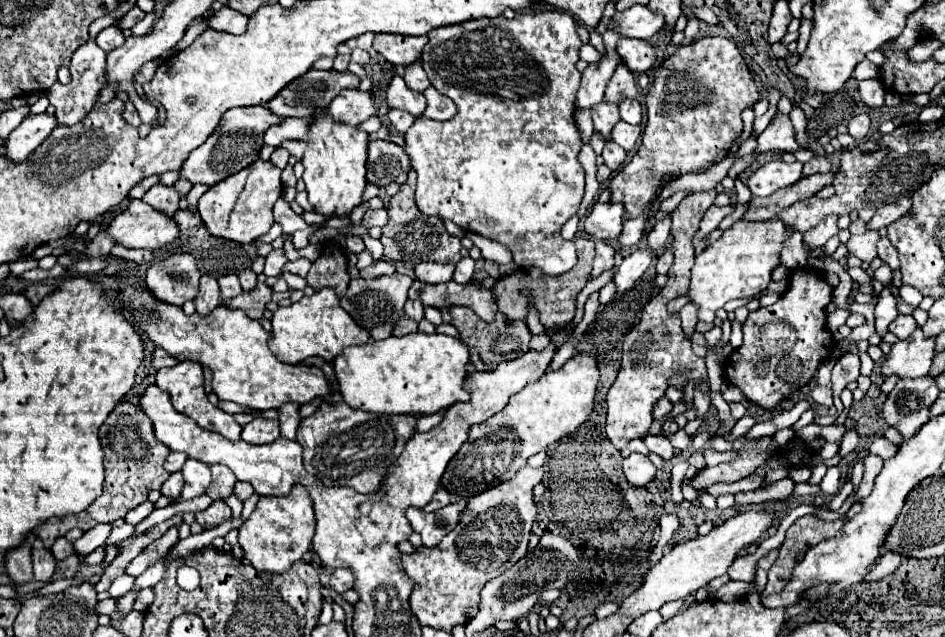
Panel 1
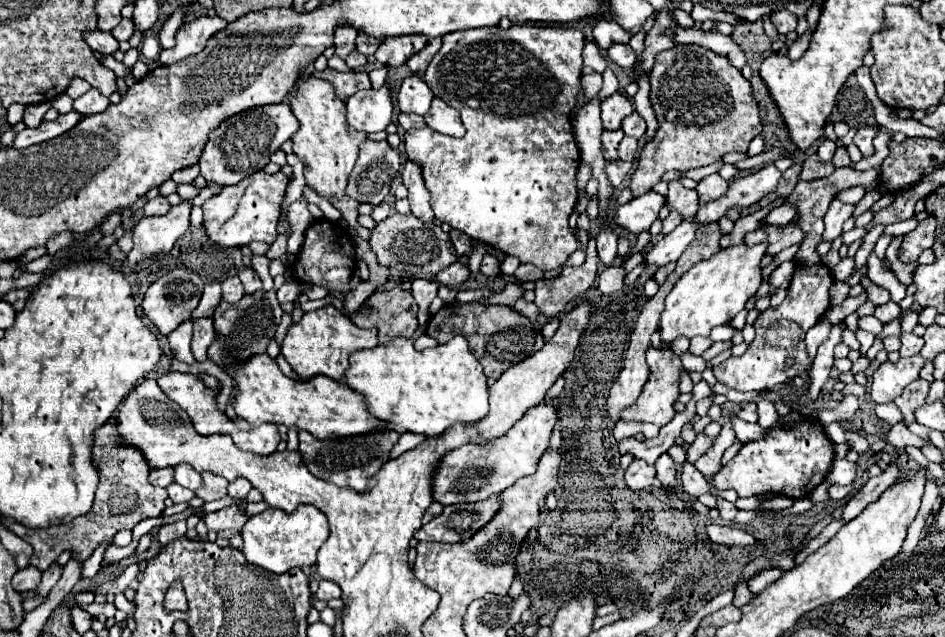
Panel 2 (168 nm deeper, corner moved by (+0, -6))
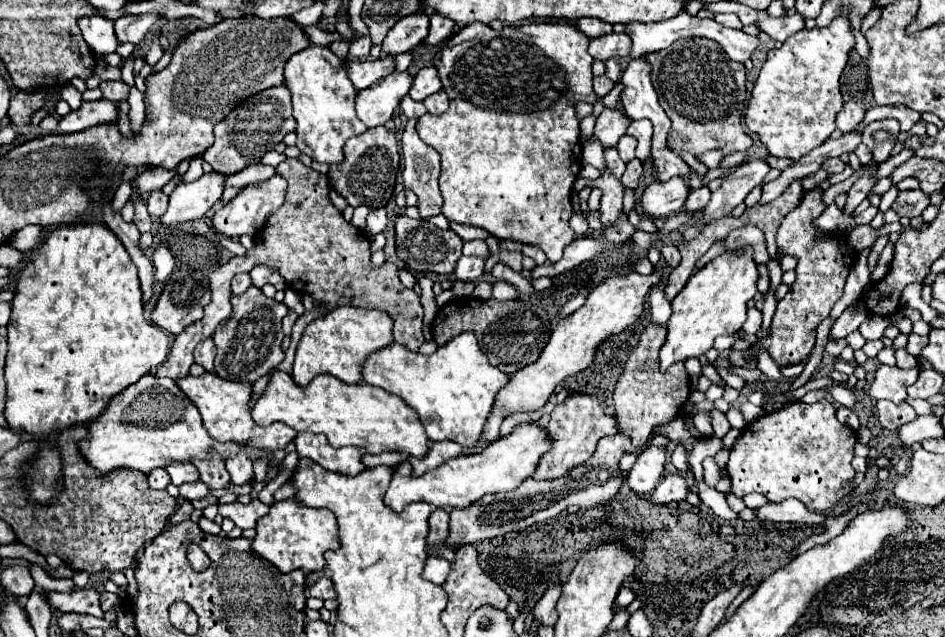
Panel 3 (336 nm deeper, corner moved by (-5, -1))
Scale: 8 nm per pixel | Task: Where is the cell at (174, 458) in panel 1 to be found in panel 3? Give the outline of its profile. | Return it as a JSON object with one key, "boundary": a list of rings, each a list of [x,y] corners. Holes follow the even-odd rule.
{"boundary":[[[154,469],[154,471],[148,475],[148,481],[150,481],[150,487],[152,487],[152,489],[166,489],[166,487],[170,485],[170,479],[168,479],[166,469]]]}

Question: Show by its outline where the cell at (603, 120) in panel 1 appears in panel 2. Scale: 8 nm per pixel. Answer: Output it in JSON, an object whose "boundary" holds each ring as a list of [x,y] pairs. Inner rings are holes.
{"boundary":[[[607,130],[603,132],[603,156],[605,156],[607,162],[619,160],[617,146],[619,146],[621,138],[623,138],[623,132],[621,130],[619,132],[607,132]]]}

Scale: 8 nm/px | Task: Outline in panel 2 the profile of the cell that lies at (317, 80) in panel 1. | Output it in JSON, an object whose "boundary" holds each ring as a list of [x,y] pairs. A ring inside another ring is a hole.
{"boundary":[[[325,68],[323,72],[315,72],[315,76],[331,82],[341,100],[347,100],[349,96],[353,96],[359,90],[371,88],[371,80],[369,80],[367,72],[353,72],[353,70],[351,72],[337,72],[333,68]]]}

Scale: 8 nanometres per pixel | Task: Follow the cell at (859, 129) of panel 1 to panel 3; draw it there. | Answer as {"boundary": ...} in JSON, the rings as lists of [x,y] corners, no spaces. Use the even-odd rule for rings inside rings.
{"boundary":[[[896,119],[874,121],[866,125],[862,133],[862,143],[872,151],[874,161],[886,161],[898,141],[898,133],[900,133],[900,125]]]}

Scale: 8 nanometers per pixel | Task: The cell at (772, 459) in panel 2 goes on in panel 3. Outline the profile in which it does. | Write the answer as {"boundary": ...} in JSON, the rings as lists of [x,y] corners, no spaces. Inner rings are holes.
{"boundary":[[[824,399],[814,405],[790,401],[782,409],[746,425],[742,439],[730,449],[726,471],[732,481],[732,493],[736,497],[762,493],[774,503],[796,497],[812,511],[828,511],[850,493],[846,483],[854,477],[850,465],[854,443],[856,433],[836,419],[836,405],[830,401]]]}

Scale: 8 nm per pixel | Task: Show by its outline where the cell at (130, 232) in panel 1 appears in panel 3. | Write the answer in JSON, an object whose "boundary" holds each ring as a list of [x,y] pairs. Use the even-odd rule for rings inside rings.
{"boundary":[[[216,171],[202,175],[192,183],[180,183],[170,195],[170,205],[160,217],[160,227],[174,229],[180,223],[204,217],[204,213],[216,203],[216,199],[222,197],[222,191],[224,175]]]}

